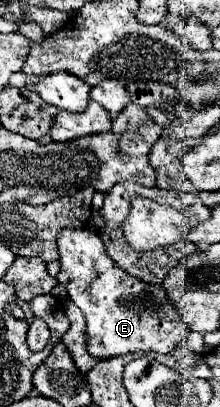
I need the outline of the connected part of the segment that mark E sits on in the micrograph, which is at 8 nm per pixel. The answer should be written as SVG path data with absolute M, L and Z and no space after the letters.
M63 228L59 232L59 254L61 254L61 272L57 274L59 284L63 284L69 292L69 298L81 308L81 312L87 318L87 350L91 356L101 358L101 356L121 356L137 350L145 352L159 352L159 354L169 354L175 350L185 336L189 334L187 324L183 324L183 316L179 316L179 308L167 300L167 292L159 284L147 284L125 270L121 270L109 256L107 250L103 248L99 234L95 230L87 228Z

